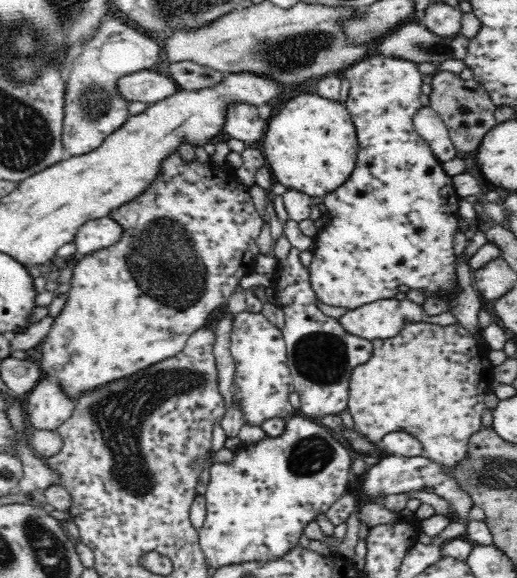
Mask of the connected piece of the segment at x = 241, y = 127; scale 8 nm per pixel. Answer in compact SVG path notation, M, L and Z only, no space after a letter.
M245 102L231 103L226 112L228 112L224 122L226 138L237 138L248 146L255 146L257 140L263 138L267 122L259 116L257 106Z

